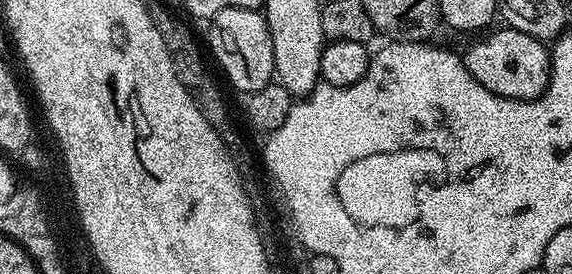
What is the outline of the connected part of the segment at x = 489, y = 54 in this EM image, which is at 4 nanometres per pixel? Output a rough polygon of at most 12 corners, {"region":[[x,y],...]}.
{"region":[[501,28],[464,53],[468,72],[499,98],[537,100],[551,51]]}

